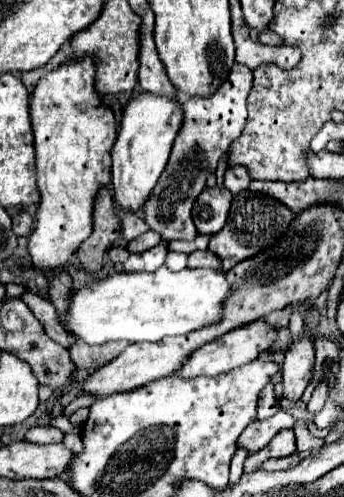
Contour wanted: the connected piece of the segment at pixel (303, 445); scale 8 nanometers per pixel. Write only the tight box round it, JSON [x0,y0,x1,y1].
[293,421,325,453]

